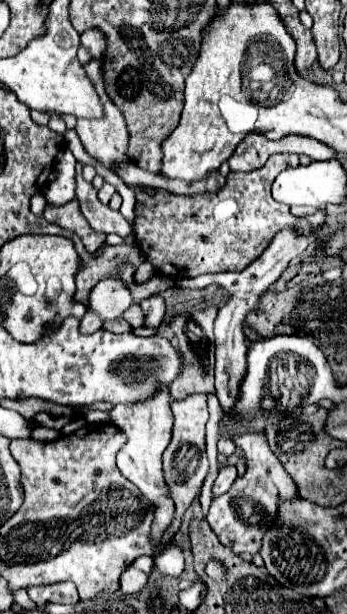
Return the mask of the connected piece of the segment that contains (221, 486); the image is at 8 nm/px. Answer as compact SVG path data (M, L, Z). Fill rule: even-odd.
M224 467L212 485L212 495L214 497L224 495L230 489L230 485L234 483L234 479L236 479L236 467Z

